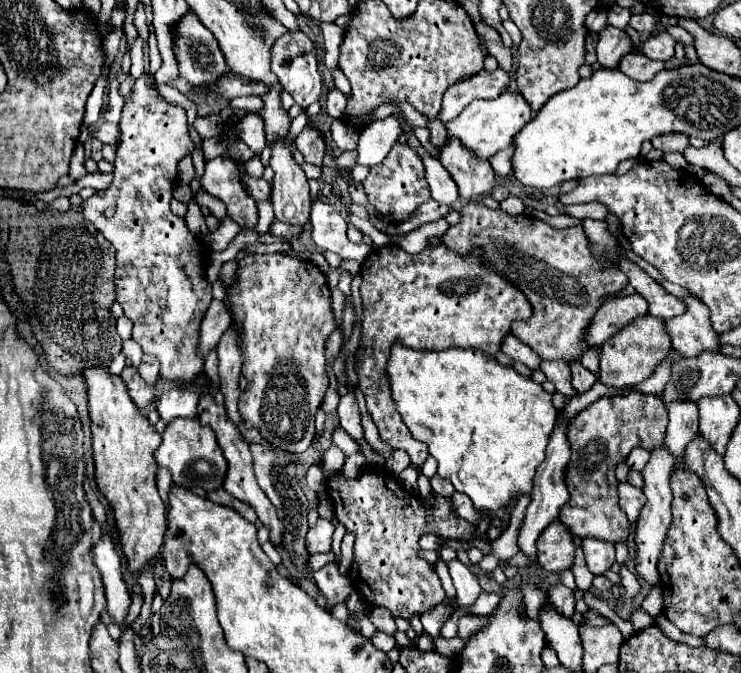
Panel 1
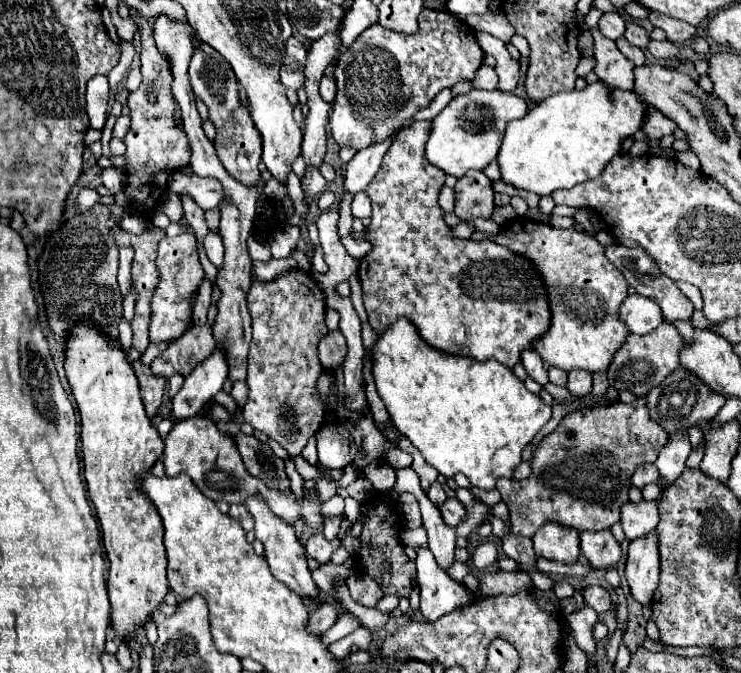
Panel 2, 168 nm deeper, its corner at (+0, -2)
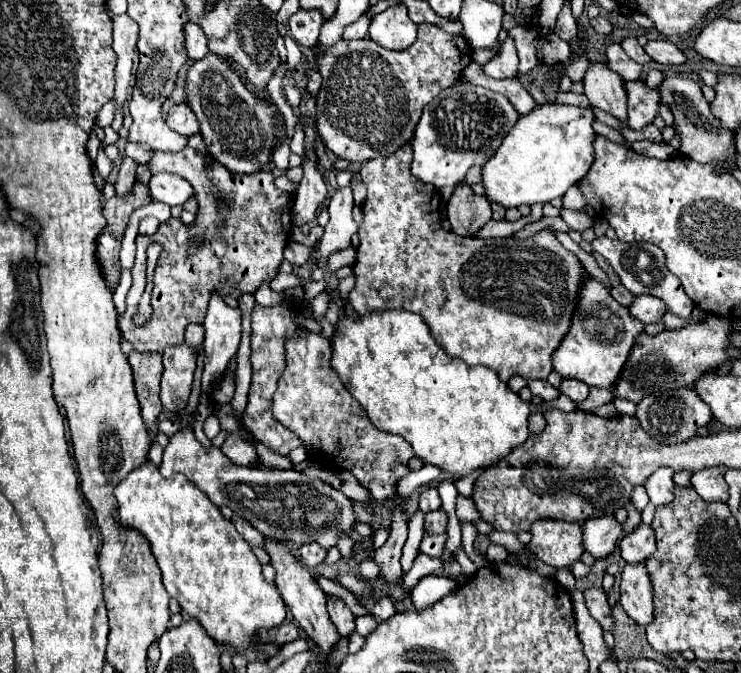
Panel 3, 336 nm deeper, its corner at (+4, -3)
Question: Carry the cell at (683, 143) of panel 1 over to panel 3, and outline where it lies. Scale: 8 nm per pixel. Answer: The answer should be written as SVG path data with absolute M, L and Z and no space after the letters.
M627 81L625 87L629 93L627 125L631 129L643 129L659 115L659 97L641 81Z

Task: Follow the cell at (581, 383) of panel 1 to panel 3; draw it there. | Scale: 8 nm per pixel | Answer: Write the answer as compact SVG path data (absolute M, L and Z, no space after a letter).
M563 379L563 383L559 385L559 391L563 395L567 395L569 399L573 399L575 403L581 403L589 395L589 385L585 385L583 381L577 381L577 379Z

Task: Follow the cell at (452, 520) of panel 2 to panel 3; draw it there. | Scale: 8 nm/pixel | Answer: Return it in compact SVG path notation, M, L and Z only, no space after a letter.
M443 509L427 513L425 515L425 527L429 533L443 533L447 527L447 513Z

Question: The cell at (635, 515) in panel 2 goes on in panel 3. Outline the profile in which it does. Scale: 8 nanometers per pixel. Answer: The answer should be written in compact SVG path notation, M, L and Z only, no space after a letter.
M639 523L631 533L627 533L621 541L621 557L627 563L645 561L655 551L655 531L651 525Z

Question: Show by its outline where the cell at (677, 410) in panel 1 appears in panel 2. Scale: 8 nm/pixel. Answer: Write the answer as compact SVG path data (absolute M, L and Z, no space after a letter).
M677 432L675 436L669 436L669 444L661 450L655 462L655 466L659 468L659 478L665 486L671 486L681 476L689 452L691 452L691 444L687 432Z

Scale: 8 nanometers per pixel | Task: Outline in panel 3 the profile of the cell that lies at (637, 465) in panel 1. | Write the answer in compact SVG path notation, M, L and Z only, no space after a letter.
M637 485L637 487L633 489L631 501L633 501L633 505L635 505L639 511L643 511L643 507L649 503L649 497L647 497L647 493L645 493L645 487L643 487L643 485Z

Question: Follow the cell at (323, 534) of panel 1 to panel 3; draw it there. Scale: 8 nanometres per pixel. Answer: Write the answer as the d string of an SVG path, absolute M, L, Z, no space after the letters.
M305 543L301 549L299 549L299 557L301 557L301 561L309 567L309 569L313 569L313 567L317 567L319 563L323 563L325 561L325 557L327 557L327 549L323 549L319 543Z

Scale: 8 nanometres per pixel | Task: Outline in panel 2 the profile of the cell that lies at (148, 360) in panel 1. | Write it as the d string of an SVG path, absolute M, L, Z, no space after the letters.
M191 326L179 340L173 340L173 348L167 348L153 360L151 368L159 376L187 376L215 350L215 346L211 326Z

